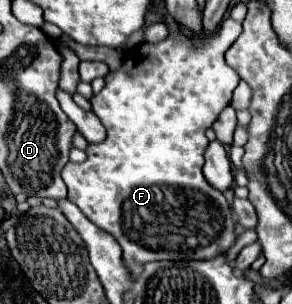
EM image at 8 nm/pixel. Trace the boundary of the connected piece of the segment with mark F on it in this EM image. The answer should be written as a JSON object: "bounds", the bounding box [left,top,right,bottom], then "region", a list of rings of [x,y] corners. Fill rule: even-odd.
{"bounds":[62,17,242,275],"region":[[[232,17],[224,19],[220,23],[220,29],[216,31],[216,35],[208,37],[204,41],[202,47],[190,47],[190,37],[188,35],[170,35],[168,39],[164,39],[160,45],[138,45],[130,55],[126,55],[124,59],[124,65],[118,69],[118,71],[110,71],[108,73],[108,79],[106,79],[106,87],[96,95],[92,97],[92,109],[94,113],[98,115],[98,119],[104,123],[106,131],[108,131],[108,137],[104,143],[100,145],[88,145],[86,149],[86,155],[88,159],[84,163],[68,163],[64,167],[64,173],[62,173],[62,179],[68,187],[68,199],[94,223],[98,225],[100,229],[108,231],[122,247],[122,253],[124,253],[124,261],[126,266],[130,269],[132,275],[139,275],[142,272],[143,265],[148,261],[162,261],[162,259],[170,259],[170,261],[180,261],[180,259],[208,259],[208,257],[214,257],[216,253],[226,253],[232,245],[234,245],[234,217],[232,217],[232,209],[228,207],[228,201],[226,197],[212,189],[204,175],[202,175],[202,167],[204,167],[204,151],[208,147],[208,139],[204,135],[204,131],[212,125],[212,121],[218,117],[218,113],[230,105],[230,99],[232,99],[232,91],[236,89],[240,77],[238,73],[226,65],[224,61],[224,53],[228,51],[228,47],[240,37],[242,33],[242,23],[234,21]]]}

